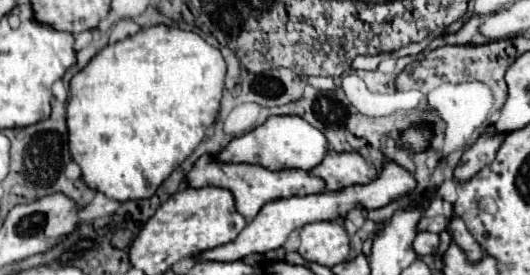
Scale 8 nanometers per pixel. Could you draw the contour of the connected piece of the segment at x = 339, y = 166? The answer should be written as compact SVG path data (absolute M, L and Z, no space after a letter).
M329 153L309 175L325 181L325 191L339 191L347 185L367 183L367 163L359 153Z

